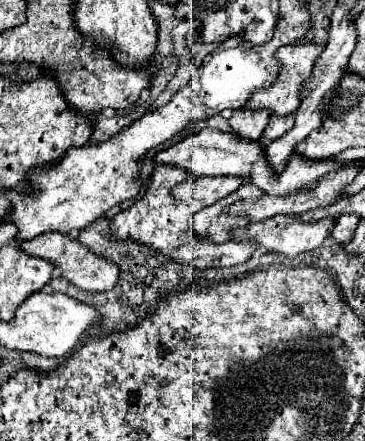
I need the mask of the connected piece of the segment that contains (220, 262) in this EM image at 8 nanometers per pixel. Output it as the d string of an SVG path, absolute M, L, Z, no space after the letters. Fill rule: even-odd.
M171 164L157 166L151 174L151 184L147 188L147 194L139 202L125 208L123 212L119 212L113 218L111 232L117 238L131 238L131 240L137 240L141 244L153 246L155 250L159 250L165 256L177 260L179 264L191 264L197 270L219 268L219 266L229 268L229 266L237 266L237 264L247 262L253 256L253 252L259 248L255 242L229 240L229 242L223 242L223 244L215 244L207 238L201 238L197 232L193 232L193 226L191 226L193 214L185 212L179 206L179 200L175 200L173 194L171 194L173 186L177 186L177 184L189 180L189 178L191 178L191 174L183 168L171 168Z

